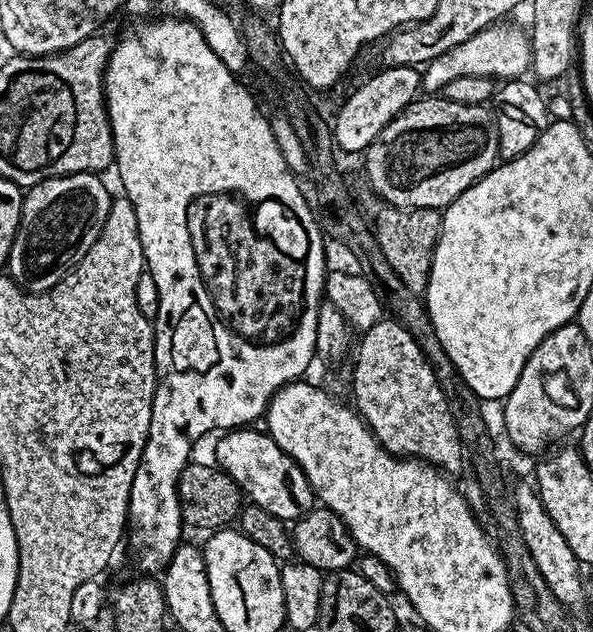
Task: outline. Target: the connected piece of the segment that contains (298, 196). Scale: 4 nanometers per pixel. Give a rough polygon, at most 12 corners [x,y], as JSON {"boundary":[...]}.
{"boundary":[[182,16],[103,73],[155,399],[126,541],[191,445],[316,361],[320,219]]}

